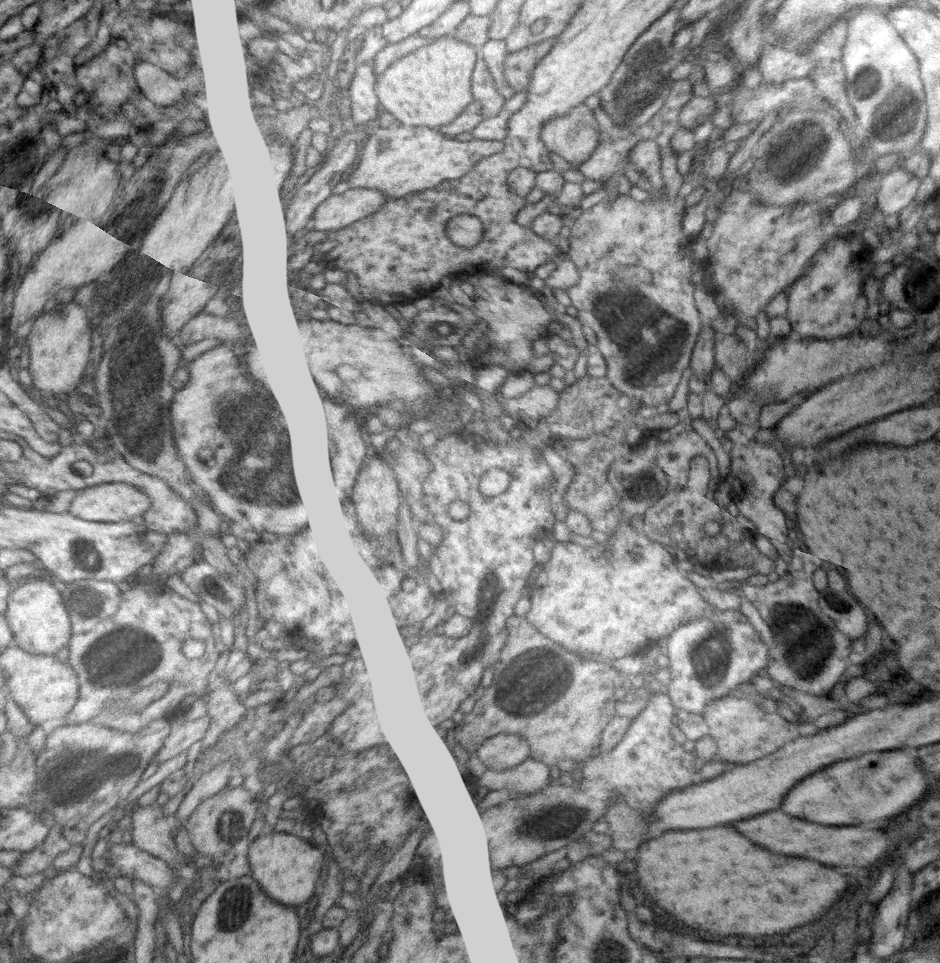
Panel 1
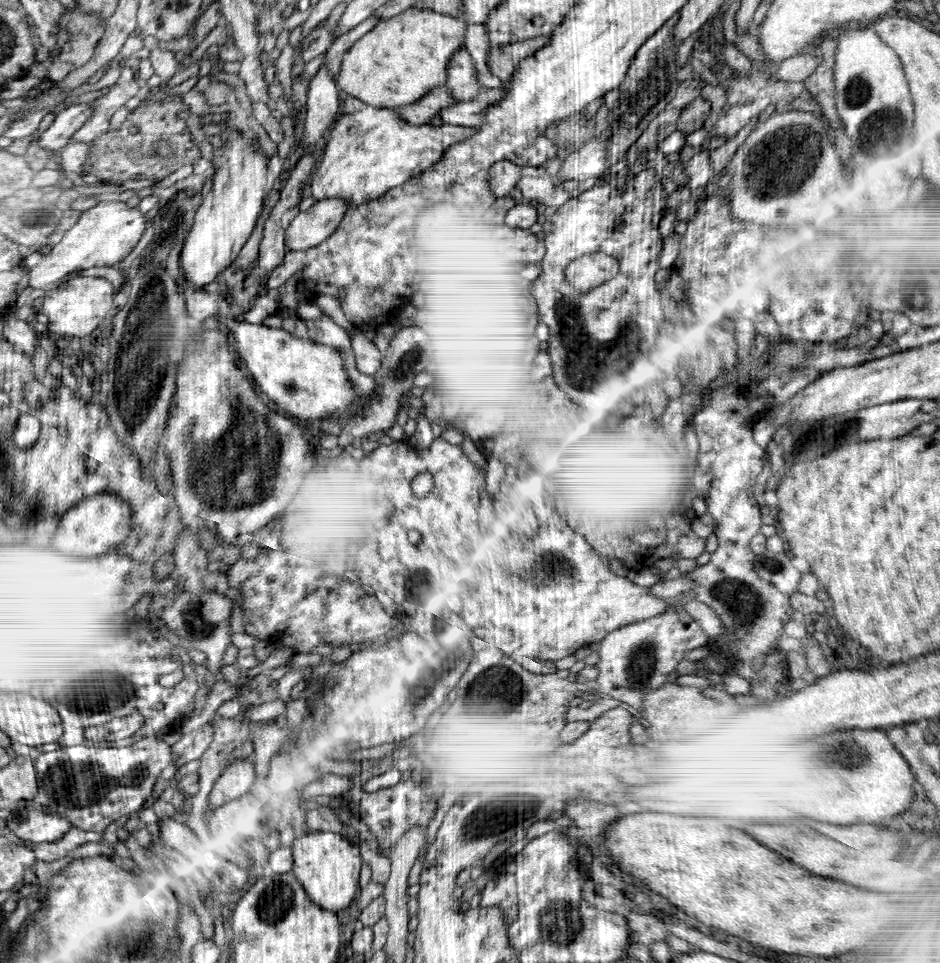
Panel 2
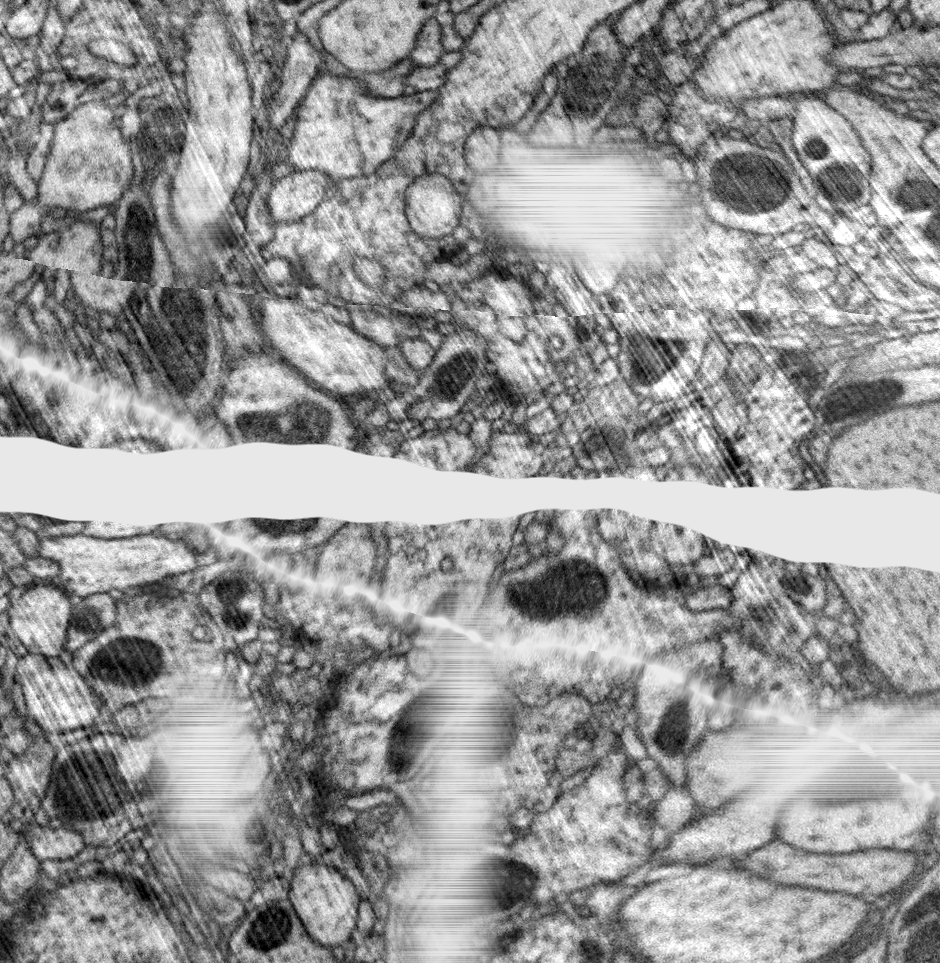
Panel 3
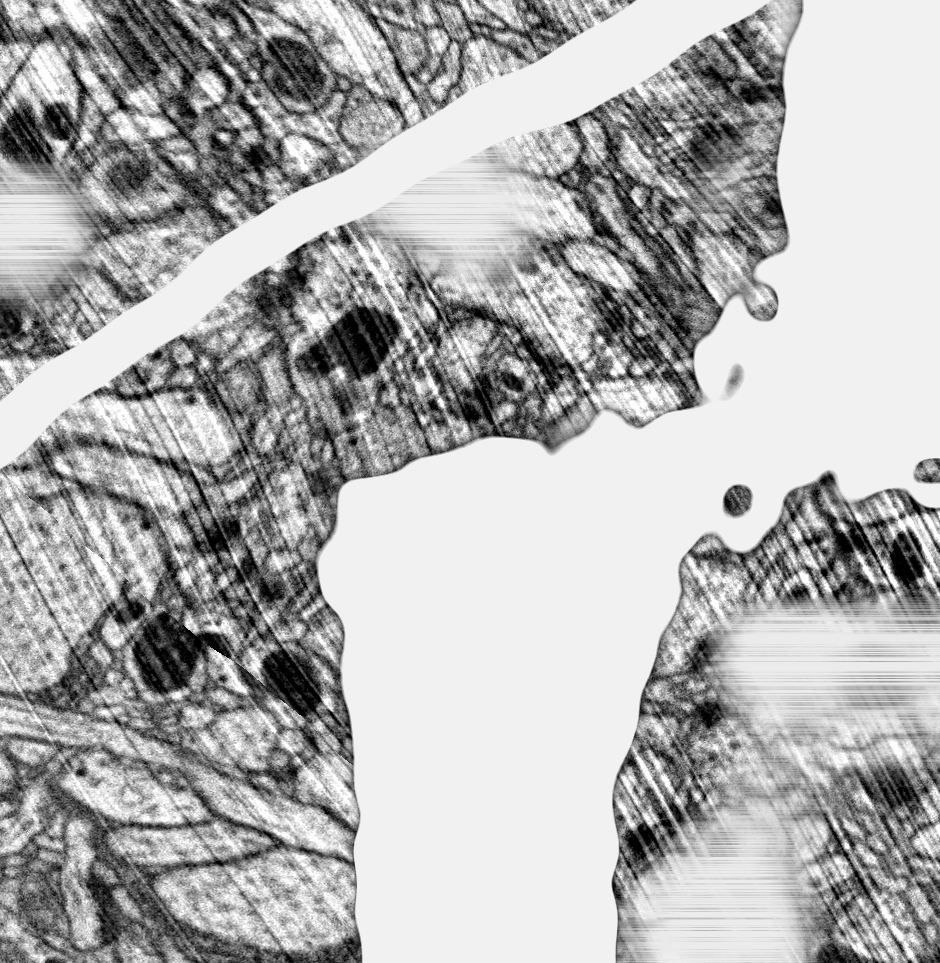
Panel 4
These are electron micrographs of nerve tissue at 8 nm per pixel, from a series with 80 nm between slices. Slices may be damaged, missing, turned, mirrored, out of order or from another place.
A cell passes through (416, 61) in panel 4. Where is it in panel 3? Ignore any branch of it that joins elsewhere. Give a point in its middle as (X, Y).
(465, 23)

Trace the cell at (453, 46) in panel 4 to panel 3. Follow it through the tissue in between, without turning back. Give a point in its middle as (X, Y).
(429, 49)

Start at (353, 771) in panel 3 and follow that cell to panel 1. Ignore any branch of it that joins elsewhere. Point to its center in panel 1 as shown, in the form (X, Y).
(484, 567)

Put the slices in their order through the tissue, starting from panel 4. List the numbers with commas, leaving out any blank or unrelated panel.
4, 1, 2, 3

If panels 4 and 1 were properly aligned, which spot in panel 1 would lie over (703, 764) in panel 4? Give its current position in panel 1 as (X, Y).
(269, 745)

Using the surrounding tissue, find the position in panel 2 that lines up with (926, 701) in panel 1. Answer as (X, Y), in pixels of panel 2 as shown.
(877, 664)

